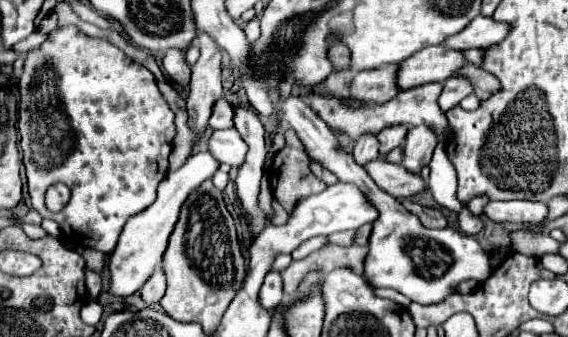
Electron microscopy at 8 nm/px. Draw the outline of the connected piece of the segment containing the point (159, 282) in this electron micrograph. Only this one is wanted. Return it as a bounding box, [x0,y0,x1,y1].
[140,266,166,306]

